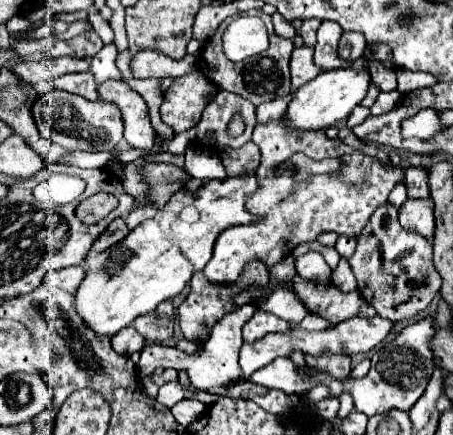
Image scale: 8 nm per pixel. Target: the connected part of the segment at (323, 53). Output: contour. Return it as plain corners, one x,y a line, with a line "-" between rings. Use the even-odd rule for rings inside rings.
323,21
317,33
317,45
315,45
315,65
321,67
321,71
329,71
329,69
338,69
351,67
361,70
367,68
367,59
359,58
353,62
347,63
341,57
337,57
337,48
339,37
341,37
343,29
339,23
331,23
331,21

